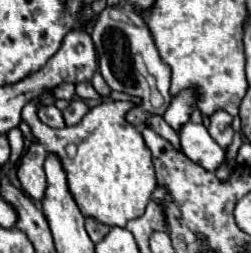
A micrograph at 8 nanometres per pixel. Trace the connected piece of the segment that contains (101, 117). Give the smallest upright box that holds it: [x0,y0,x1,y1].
[17,98,157,226]

